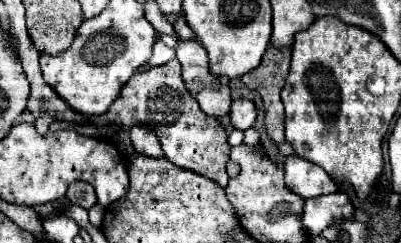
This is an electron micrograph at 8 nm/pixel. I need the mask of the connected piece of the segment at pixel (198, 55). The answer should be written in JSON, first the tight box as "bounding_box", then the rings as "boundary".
{"bounding_box":[177,39,231,117],"boundary":[[[191,39],[177,45],[177,55],[183,55],[183,81],[191,95],[199,101],[201,109],[209,115],[223,117],[231,107],[229,85],[209,73],[209,59],[205,47]]]}

